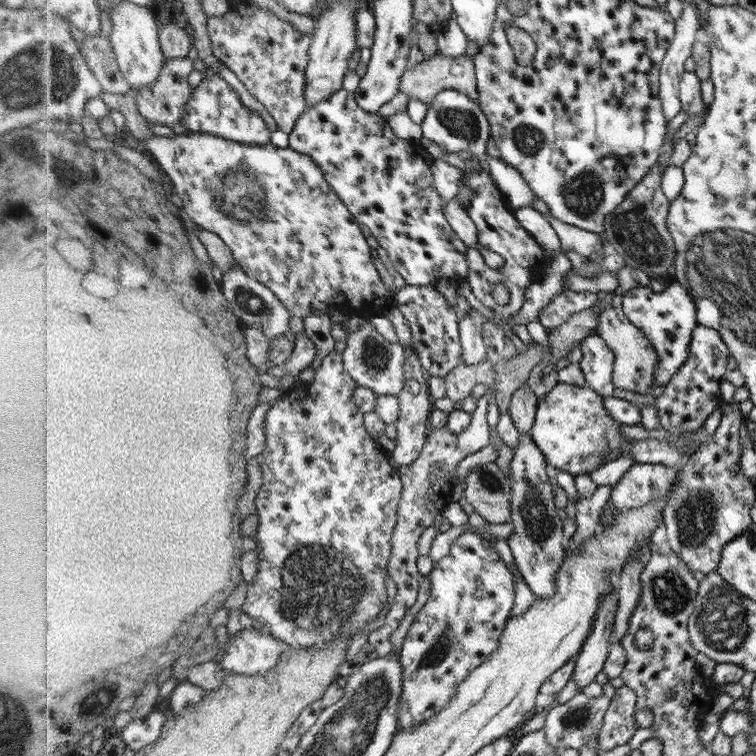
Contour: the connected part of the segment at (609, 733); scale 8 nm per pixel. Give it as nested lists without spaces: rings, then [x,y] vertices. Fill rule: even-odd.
[[[623,685],[615,689],[610,706],[603,715],[597,743],[599,748],[610,750],[625,745],[639,729],[634,715],[636,712],[637,694]]]

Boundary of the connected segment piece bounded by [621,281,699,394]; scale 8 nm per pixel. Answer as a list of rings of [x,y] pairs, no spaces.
[[[674,281],[660,294],[652,291],[650,286],[629,289],[627,292],[624,292],[621,303],[623,314],[633,326],[636,326],[646,336],[646,340],[650,342],[650,346],[652,346],[652,349],[657,354],[656,373],[654,373],[656,374],[656,381],[651,386],[651,394],[653,394],[652,388],[656,385],[664,387],[672,379],[672,376],[682,368],[682,364],[688,360],[688,349],[690,349],[690,342],[692,342],[693,330],[697,328],[699,321],[696,301],[692,297],[689,288],[686,288],[681,282]]]

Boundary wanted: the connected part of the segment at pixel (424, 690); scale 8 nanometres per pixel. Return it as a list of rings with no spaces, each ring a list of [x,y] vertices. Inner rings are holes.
[[[476,529],[463,530],[455,537],[449,553],[436,562],[430,578],[430,592],[426,604],[416,614],[402,643],[399,661],[404,667],[404,680],[397,706],[397,732],[429,722],[439,710],[445,708],[459,684],[499,648],[501,634],[514,602],[514,580],[506,568],[501,554],[490,544],[490,537]]]

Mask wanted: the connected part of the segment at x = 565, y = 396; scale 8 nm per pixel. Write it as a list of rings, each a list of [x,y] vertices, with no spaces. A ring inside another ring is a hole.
[[[559,382],[547,395],[541,396],[537,403],[537,411],[530,432],[534,443],[545,455],[546,462],[550,463],[552,469],[560,468],[573,477],[589,475],[598,468],[598,464],[608,454],[616,450],[622,451],[624,444],[628,442],[621,433],[620,423],[606,410],[604,396],[588,386],[580,387]]]

